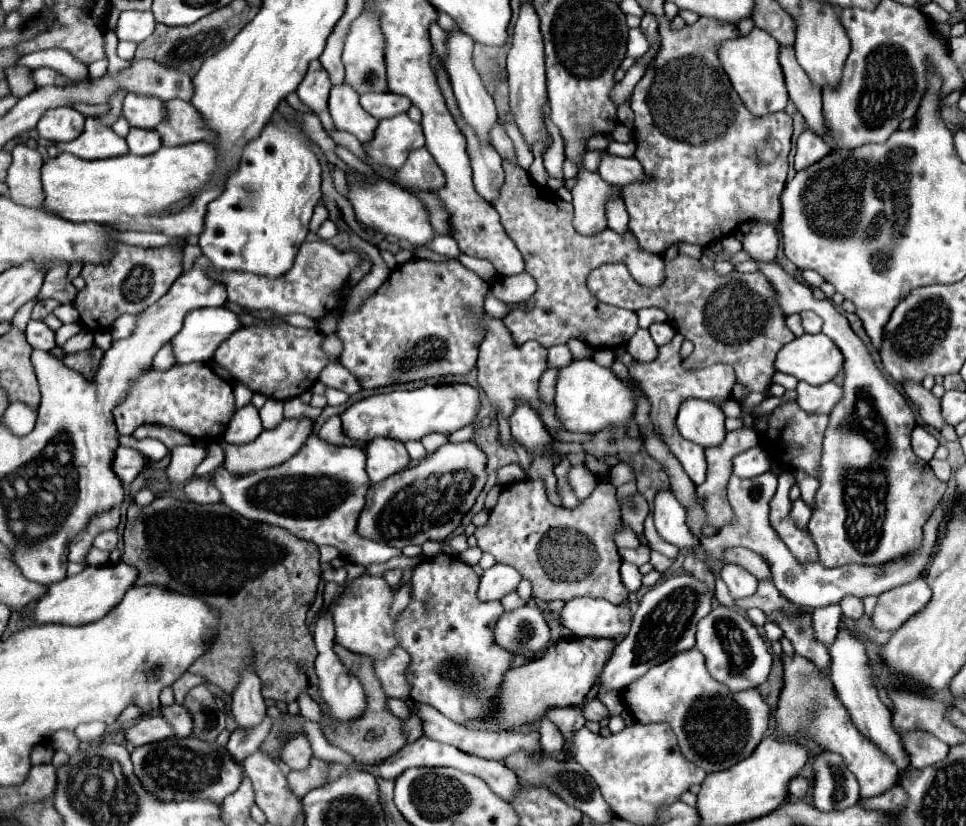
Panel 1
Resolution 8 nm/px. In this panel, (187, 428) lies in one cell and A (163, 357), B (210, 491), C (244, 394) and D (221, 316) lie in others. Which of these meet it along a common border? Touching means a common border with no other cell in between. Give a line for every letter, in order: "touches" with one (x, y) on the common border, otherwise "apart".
A: touches (163, 370)
B: apart
C: touches (234, 395)
D: touches (192, 362)

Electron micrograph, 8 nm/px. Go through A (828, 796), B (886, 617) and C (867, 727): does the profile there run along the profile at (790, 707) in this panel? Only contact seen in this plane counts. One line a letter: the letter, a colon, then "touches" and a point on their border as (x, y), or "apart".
A: touches (847, 768)
B: apart
C: touches (856, 726)

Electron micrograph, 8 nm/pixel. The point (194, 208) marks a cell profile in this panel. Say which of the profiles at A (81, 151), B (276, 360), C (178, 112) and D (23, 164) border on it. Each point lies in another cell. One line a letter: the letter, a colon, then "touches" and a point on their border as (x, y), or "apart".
A: touches (92, 159)
B: apart
C: touches (185, 143)
D: touches (41, 185)

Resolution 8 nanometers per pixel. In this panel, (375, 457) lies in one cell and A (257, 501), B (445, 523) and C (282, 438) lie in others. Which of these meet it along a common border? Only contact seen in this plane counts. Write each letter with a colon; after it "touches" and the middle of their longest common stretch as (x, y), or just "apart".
A: touches (365, 467)
B: touches (392, 475)
C: apart

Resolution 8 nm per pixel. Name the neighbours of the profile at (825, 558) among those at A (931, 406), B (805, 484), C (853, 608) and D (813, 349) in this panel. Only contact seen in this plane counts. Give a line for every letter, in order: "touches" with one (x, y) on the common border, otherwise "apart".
A: touches (908, 399)
B: touches (815, 491)
C: apart
D: touches (836, 347)

